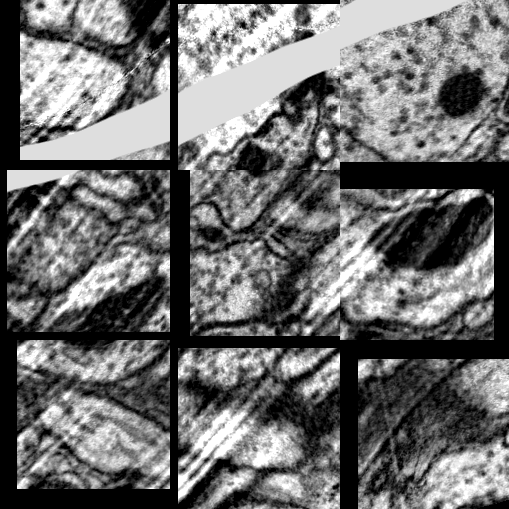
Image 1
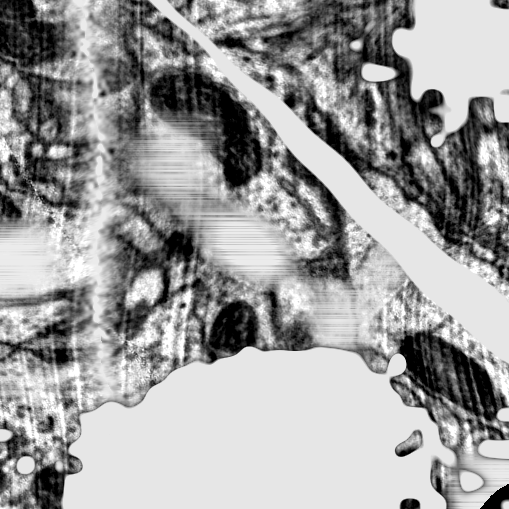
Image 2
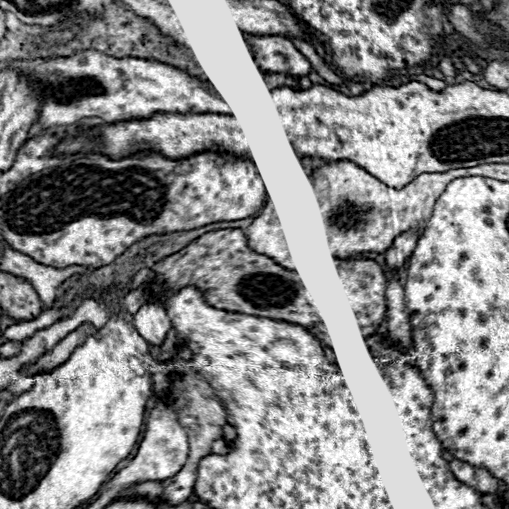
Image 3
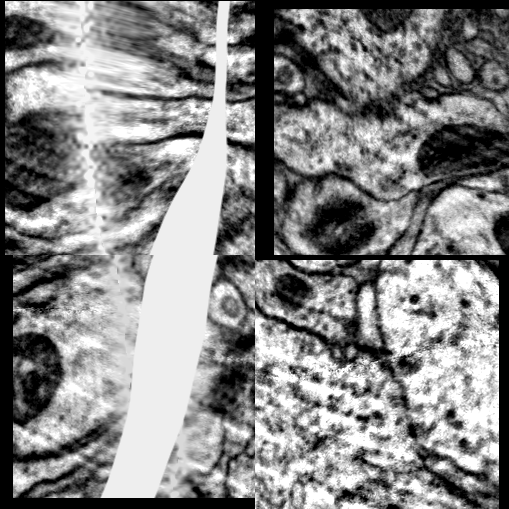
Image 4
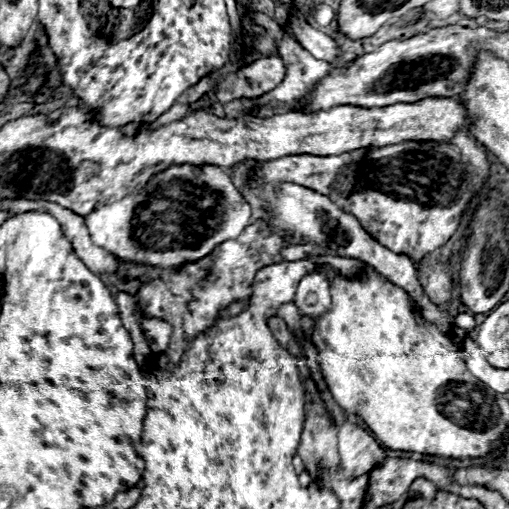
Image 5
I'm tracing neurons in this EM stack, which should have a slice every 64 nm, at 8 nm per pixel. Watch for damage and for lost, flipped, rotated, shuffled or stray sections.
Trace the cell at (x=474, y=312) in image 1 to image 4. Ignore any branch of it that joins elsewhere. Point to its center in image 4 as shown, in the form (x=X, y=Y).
(x=493, y=78)

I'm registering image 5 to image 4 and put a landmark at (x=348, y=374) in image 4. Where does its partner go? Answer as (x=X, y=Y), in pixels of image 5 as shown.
(x=180, y=389)

